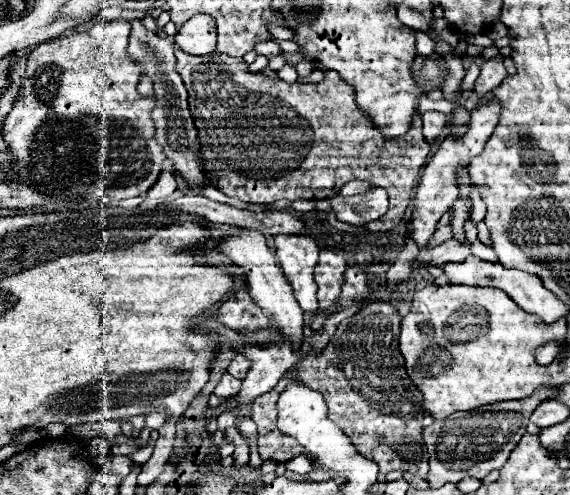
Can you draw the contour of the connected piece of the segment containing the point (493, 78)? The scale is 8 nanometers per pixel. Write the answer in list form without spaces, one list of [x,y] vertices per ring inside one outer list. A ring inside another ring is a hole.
[[[486,60],[480,68],[480,76],[476,80],[474,92],[478,96],[484,96],[484,94],[492,92],[496,86],[500,86],[504,78],[506,78],[506,68],[504,68],[502,60]]]

